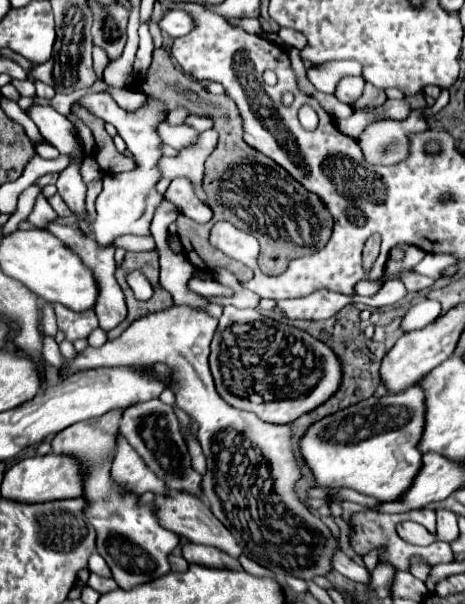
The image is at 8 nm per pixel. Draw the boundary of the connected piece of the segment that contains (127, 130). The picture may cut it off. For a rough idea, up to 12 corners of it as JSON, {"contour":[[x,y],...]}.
{"contour":[[107,93],[77,101],[113,123],[135,169],[103,177],[93,235],[151,235],[163,195],[163,101],[129,113]]}

